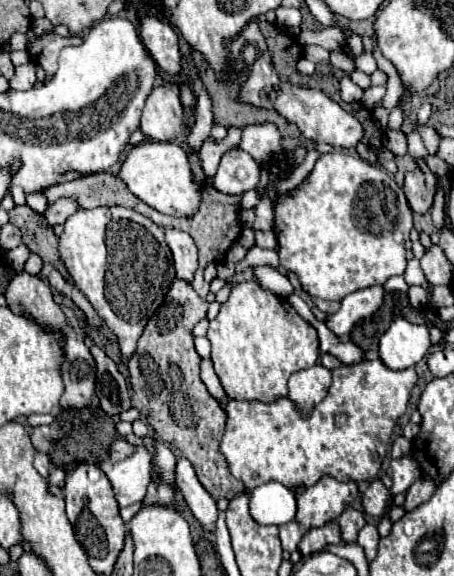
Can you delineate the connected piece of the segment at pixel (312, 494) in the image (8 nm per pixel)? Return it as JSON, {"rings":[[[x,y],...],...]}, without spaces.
{"rings":[[[324,476],[320,478],[314,486],[306,488],[304,492],[300,492],[296,496],[296,502],[298,502],[298,512],[296,512],[296,518],[288,524],[282,524],[278,530],[280,530],[280,540],[282,540],[282,548],[288,550],[288,552],[294,552],[298,548],[298,542],[300,538],[314,526],[324,526],[326,522],[338,518],[344,508],[348,508],[358,496],[358,486],[356,482],[338,482],[336,478],[330,478],[330,476]]]}

